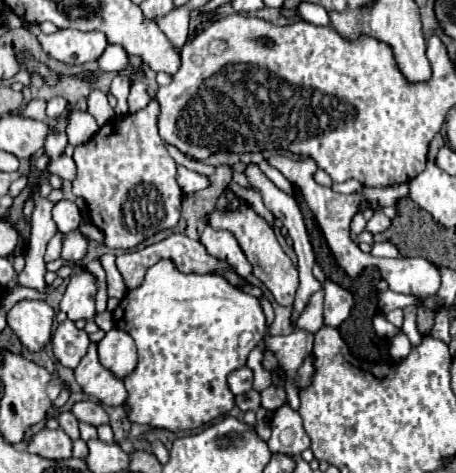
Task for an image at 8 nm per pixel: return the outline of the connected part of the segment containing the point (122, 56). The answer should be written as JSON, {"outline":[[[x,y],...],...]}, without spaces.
{"outline":[[[106,47],[106,51],[102,53],[100,61],[98,61],[98,71],[120,71],[124,65],[128,63],[126,53],[122,51],[122,47]]]}

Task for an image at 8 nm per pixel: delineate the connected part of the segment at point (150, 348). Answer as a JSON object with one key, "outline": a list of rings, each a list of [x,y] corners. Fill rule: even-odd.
{"outline":[[[170,259],[152,265],[144,283],[130,289],[112,315],[118,329],[126,331],[138,347],[138,365],[124,377],[124,387],[128,391],[128,421],[172,433],[198,429],[234,407],[234,395],[228,389],[226,379],[232,371],[246,365],[248,353],[268,335],[266,317],[256,297],[232,287],[220,275],[182,273]]]}

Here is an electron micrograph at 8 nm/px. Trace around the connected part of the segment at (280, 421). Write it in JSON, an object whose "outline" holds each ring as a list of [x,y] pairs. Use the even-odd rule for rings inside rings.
{"outline":[[[284,403],[280,409],[272,413],[270,427],[272,427],[272,437],[268,441],[268,449],[272,453],[300,455],[304,449],[310,447],[310,437],[302,427],[300,415],[288,403]]]}

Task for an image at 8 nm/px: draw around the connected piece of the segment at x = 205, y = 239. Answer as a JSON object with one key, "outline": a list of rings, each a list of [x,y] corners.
{"outline":[[[210,225],[204,229],[202,237],[200,237],[202,245],[206,247],[206,251],[224,261],[236,275],[240,277],[248,277],[252,273],[252,267],[250,263],[246,261],[238,241],[234,239],[234,235],[230,231],[218,231],[218,229],[212,229]]]}

